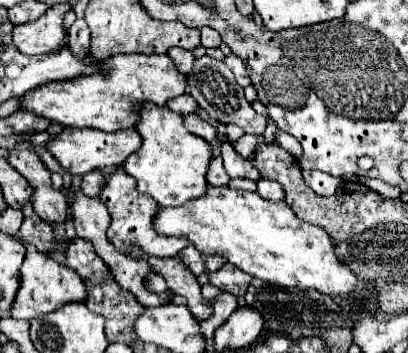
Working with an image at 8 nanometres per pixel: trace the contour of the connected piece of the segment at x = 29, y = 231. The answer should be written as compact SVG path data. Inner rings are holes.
M28 205L24 207L24 221L20 227L20 237L32 245L36 245L40 251L54 251L56 249L56 237L54 237L54 227L48 221L42 221L34 209Z

